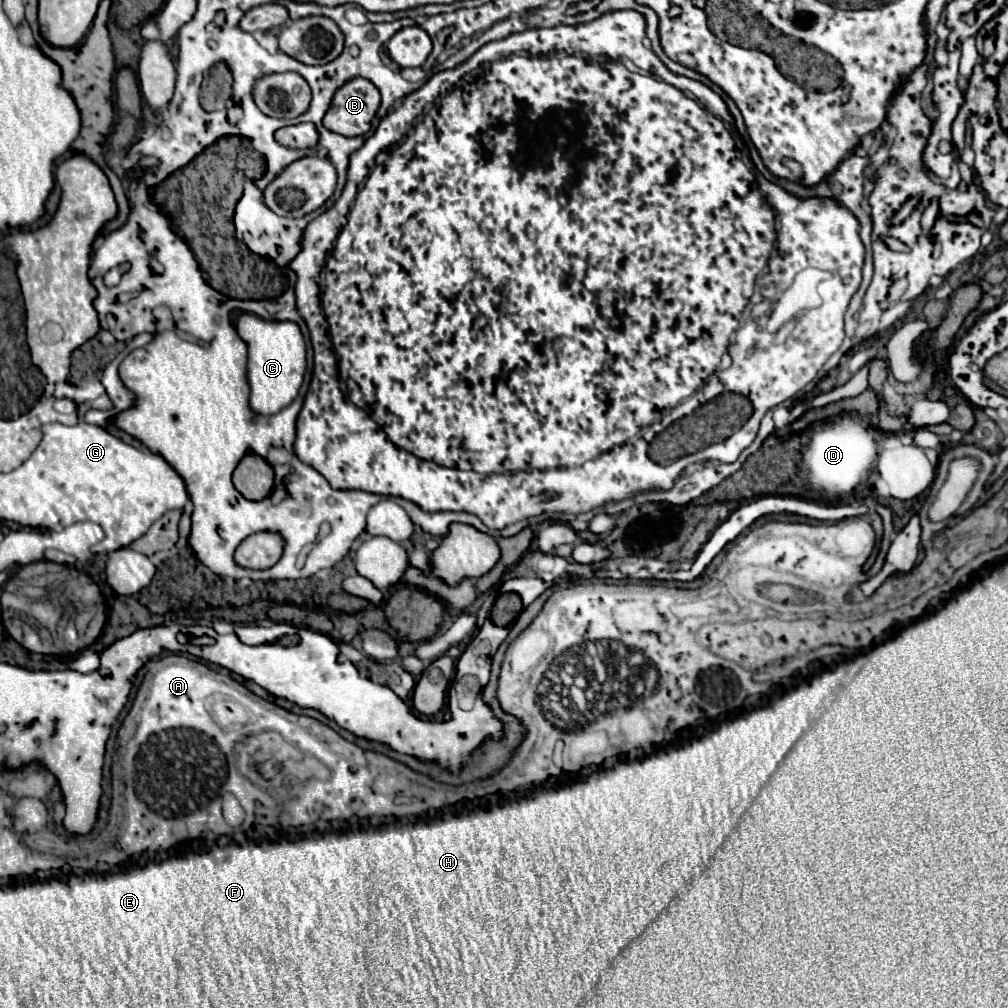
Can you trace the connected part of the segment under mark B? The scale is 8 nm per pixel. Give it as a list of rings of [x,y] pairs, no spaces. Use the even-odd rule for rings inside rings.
[[[363,77],[349,79],[333,95],[331,109],[323,117],[323,125],[345,137],[363,135],[371,129],[371,119],[375,117],[379,103],[379,89],[371,81]]]

